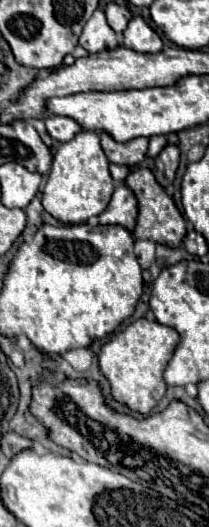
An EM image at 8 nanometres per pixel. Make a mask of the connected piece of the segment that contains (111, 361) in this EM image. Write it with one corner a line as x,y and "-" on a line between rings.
138,318
136,322
114,334
112,340
106,342
98,354
100,370
110,380
112,396
124,402
130,410
148,414
166,392
164,368
172,358
178,342
180,334
174,328
164,326
156,320
150,322
146,318

